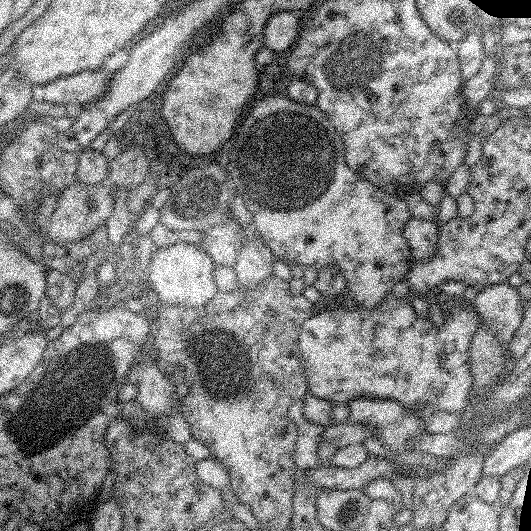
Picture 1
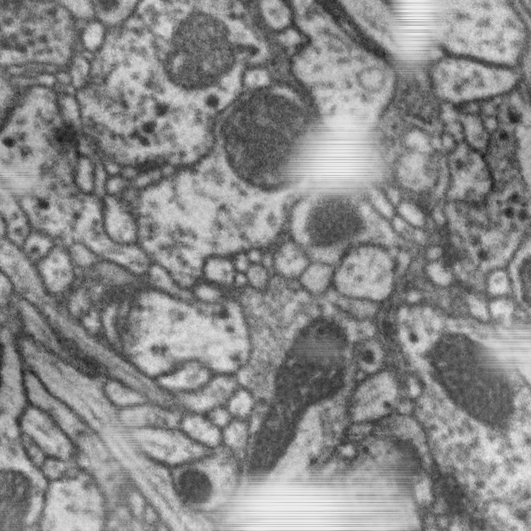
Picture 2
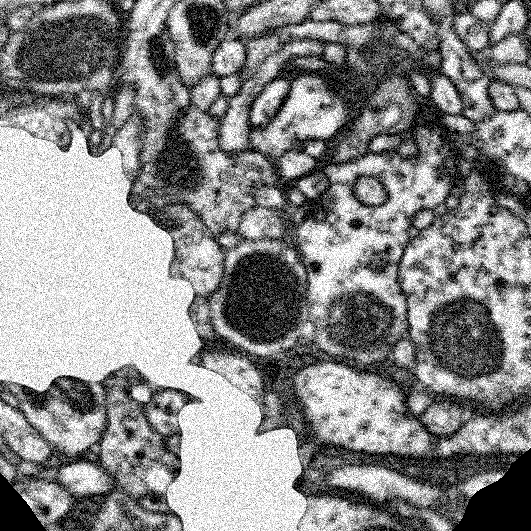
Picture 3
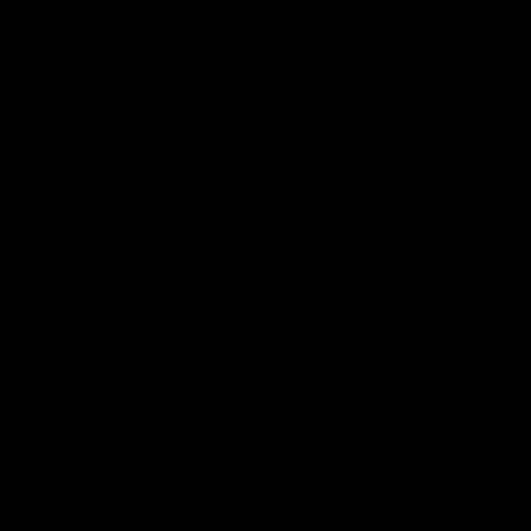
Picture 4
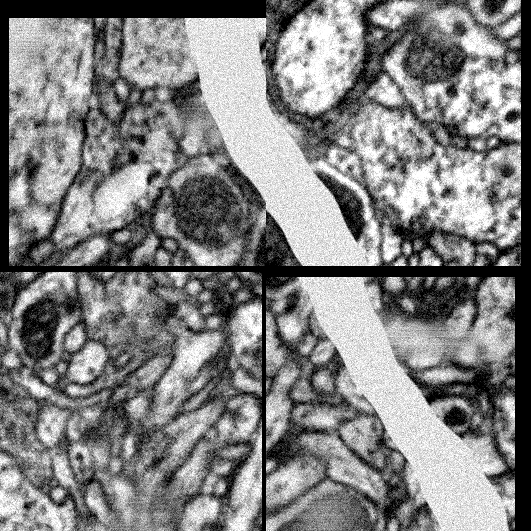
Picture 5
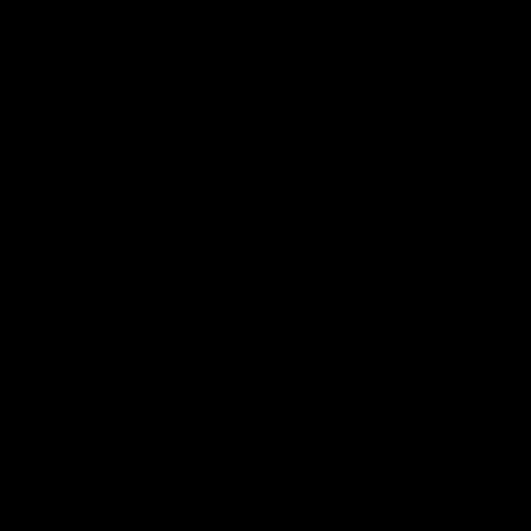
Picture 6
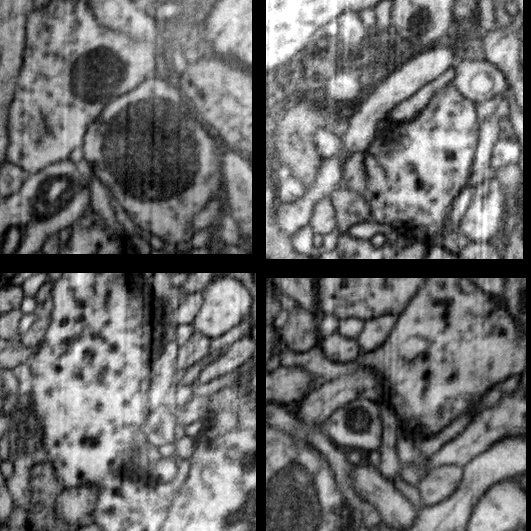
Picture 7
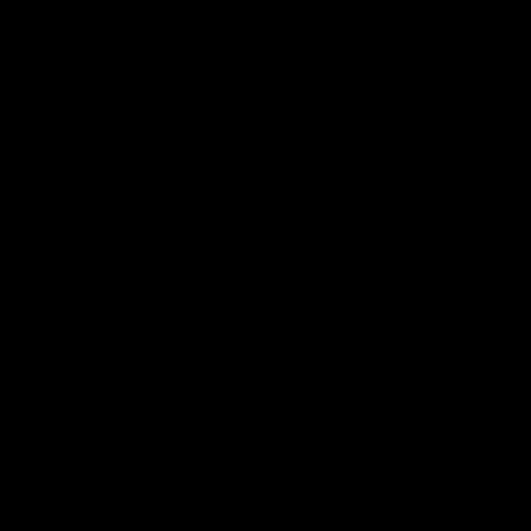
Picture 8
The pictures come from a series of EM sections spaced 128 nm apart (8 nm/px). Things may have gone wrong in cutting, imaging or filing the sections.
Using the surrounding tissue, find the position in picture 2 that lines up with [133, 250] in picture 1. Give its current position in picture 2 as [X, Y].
[419, 238]

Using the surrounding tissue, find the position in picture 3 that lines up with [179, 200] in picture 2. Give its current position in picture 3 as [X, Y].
[392, 218]

